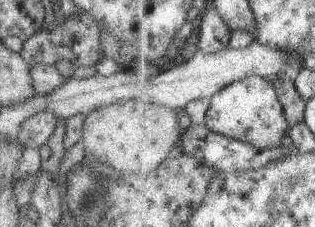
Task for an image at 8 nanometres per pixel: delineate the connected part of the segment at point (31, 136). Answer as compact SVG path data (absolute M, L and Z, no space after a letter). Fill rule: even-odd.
M38 112L33 116L29 116L21 122L21 128L19 128L19 134L17 134L21 146L25 146L25 149L39 149L47 138L52 135L57 123L58 120L49 112Z

